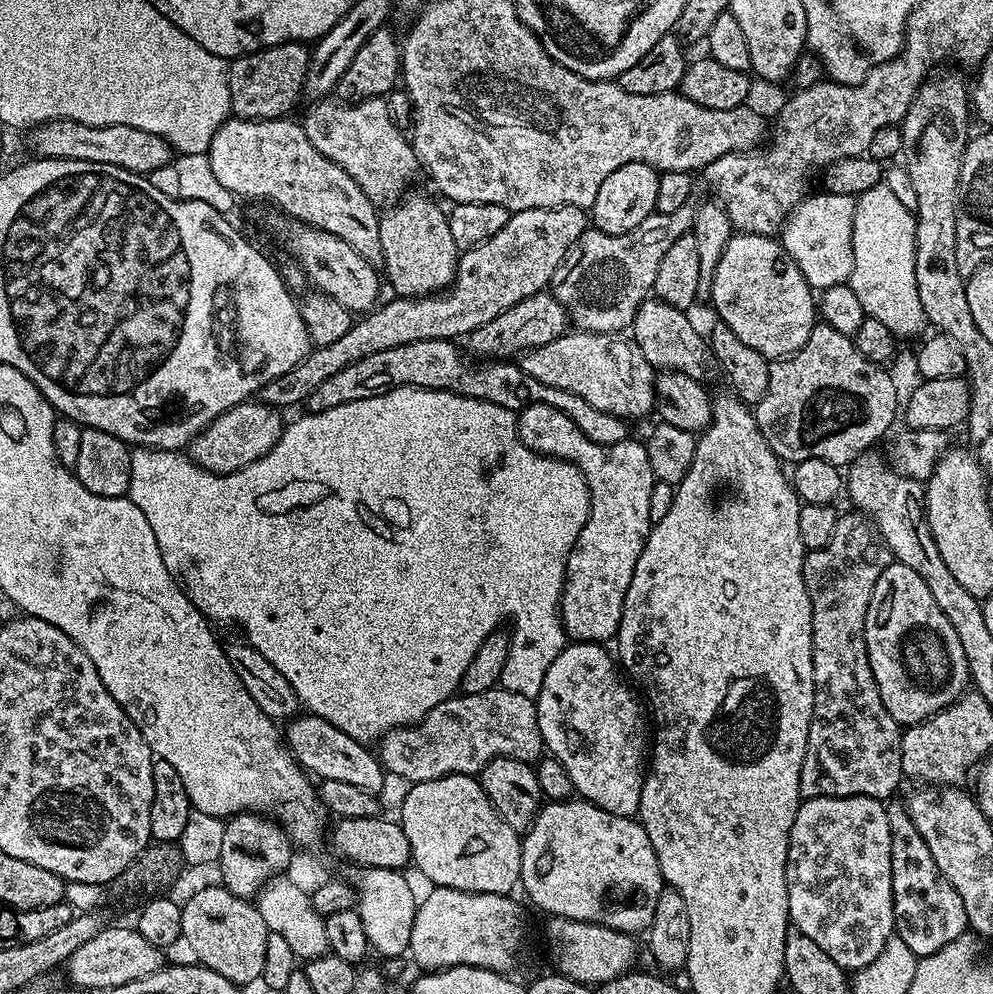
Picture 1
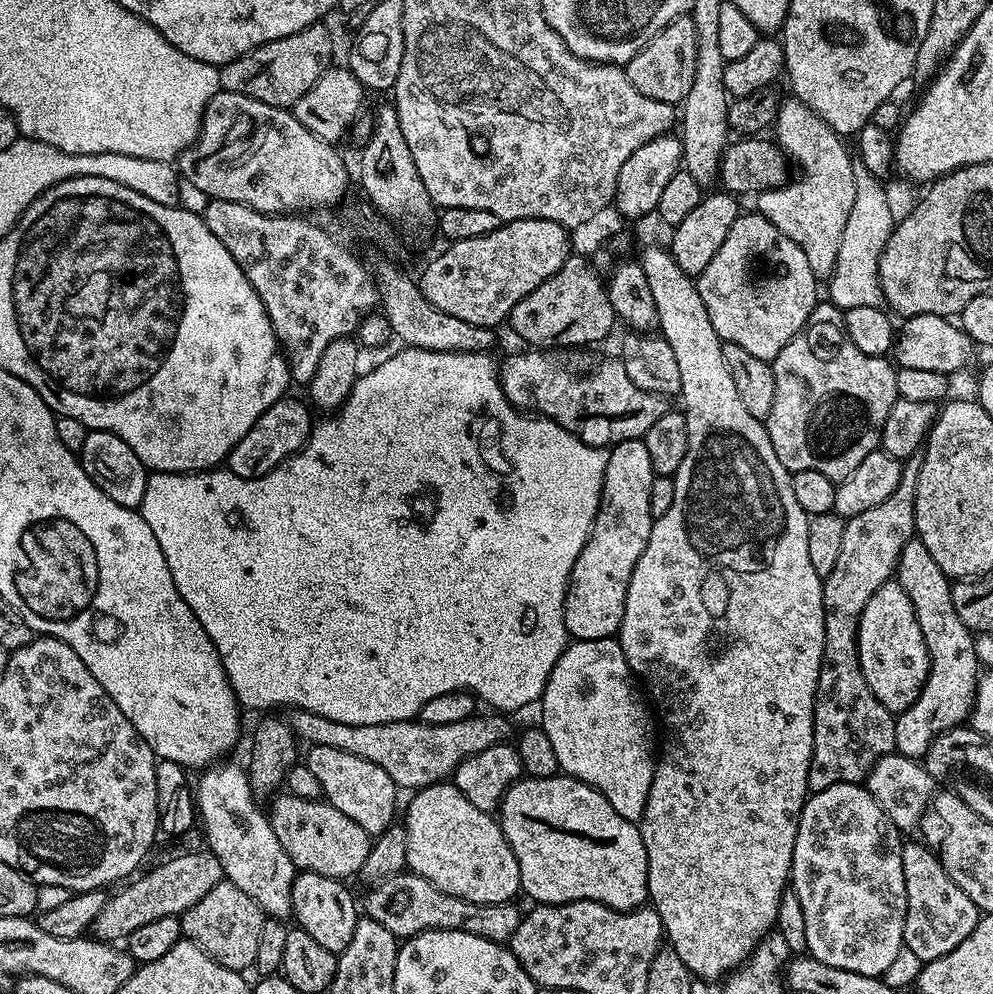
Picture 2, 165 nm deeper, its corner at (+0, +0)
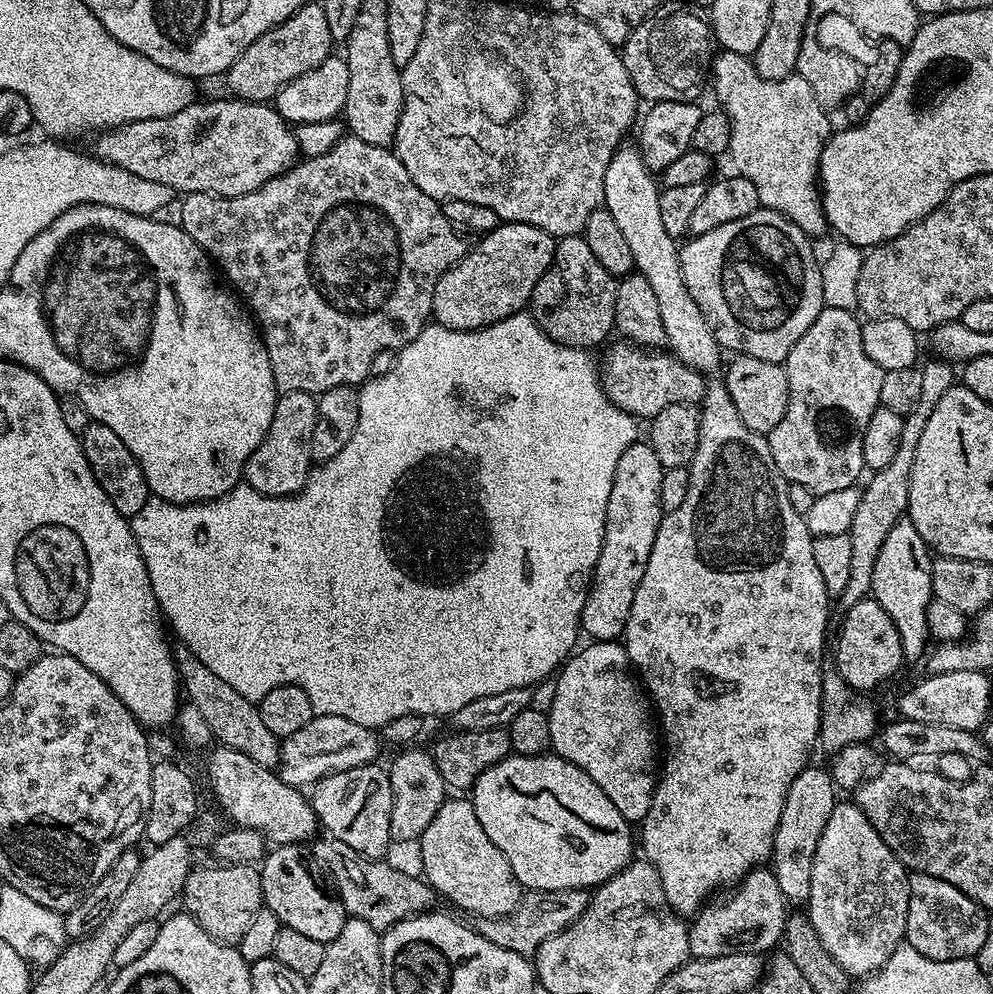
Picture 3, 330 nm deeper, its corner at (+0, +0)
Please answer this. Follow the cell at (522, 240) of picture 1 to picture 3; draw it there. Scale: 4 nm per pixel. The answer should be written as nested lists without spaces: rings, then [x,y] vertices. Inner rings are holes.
[[[501,222],[493,232],[483,233],[477,240],[480,241],[473,248],[471,245],[457,264],[444,271],[442,278],[438,278],[438,286],[434,286],[431,319],[450,330],[476,332],[494,322],[502,322],[502,318],[510,318],[516,312],[525,311],[534,286],[538,286],[538,278],[542,278],[552,265],[557,237],[546,234],[546,230],[538,230],[538,226]]]

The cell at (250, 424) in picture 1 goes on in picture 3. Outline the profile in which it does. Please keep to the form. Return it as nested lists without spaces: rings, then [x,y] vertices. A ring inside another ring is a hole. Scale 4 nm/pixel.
[[[285,392],[277,399],[274,418],[266,438],[250,454],[244,467],[243,483],[267,496],[294,496],[304,491],[304,483],[314,467],[312,439],[316,425],[317,397],[310,392]]]

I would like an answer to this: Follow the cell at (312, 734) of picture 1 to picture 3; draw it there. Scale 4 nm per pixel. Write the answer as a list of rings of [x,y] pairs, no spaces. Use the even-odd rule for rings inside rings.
[[[379,763],[367,764],[354,770],[342,770],[322,778],[311,785],[310,799],[319,827],[338,842],[346,842],[368,860],[384,860],[388,844],[393,843],[390,834],[390,810],[392,787],[387,771]]]

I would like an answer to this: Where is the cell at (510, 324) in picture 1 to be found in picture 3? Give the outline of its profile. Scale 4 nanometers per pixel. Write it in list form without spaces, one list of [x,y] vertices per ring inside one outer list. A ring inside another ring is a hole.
[[[583,235],[578,236],[562,236],[557,239],[556,249],[554,250],[554,258],[552,265],[546,270],[546,274],[542,274],[542,278],[538,278],[538,286],[534,286],[532,291],[532,299],[530,301],[530,315],[536,319],[536,324],[550,338],[554,338],[554,342],[558,342],[562,346],[570,346],[571,348],[582,348],[585,350],[596,350],[596,347],[607,338],[613,335],[616,319],[614,318],[614,302],[616,301],[616,285],[617,281],[608,273],[606,266],[602,266],[602,262],[598,262],[598,258],[594,258],[594,254],[590,250],[590,246],[586,246]]]

